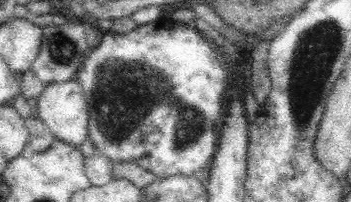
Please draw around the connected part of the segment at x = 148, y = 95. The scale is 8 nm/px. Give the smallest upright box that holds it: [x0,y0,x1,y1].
[75,17,232,185]

